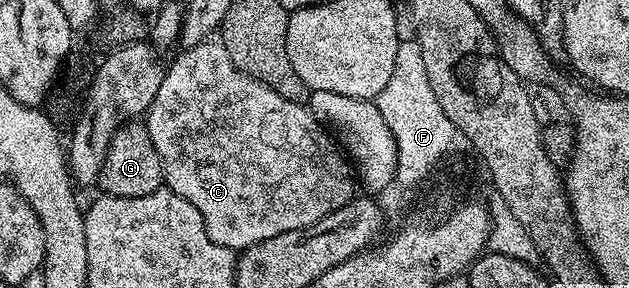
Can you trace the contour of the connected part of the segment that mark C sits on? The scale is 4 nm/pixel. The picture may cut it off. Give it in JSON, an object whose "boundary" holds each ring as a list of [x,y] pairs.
{"boundary":[[[203,42],[194,45],[192,48],[181,51],[181,56],[173,62],[168,64],[164,73],[164,81],[158,86],[158,94],[154,98],[154,102],[148,108],[146,113],[146,123],[148,125],[148,133],[150,134],[150,142],[154,142],[154,150],[158,150],[158,158],[164,167],[164,184],[174,194],[178,194],[182,198],[186,198],[186,202],[190,202],[190,206],[194,206],[194,210],[198,210],[198,214],[202,214],[202,222],[206,226],[206,234],[210,234],[211,240],[218,242],[218,246],[226,246],[233,250],[243,250],[254,246],[258,242],[266,242],[266,238],[274,238],[278,234],[286,234],[290,230],[302,230],[306,226],[314,226],[314,222],[318,222],[322,218],[326,218],[326,214],[334,214],[334,210],[338,210],[342,206],[346,206],[346,202],[350,202],[358,192],[358,180],[354,175],[353,165],[350,163],[347,155],[342,151],[341,145],[313,118],[312,113],[308,111],[307,107],[302,104],[295,104],[282,98],[281,94],[276,94],[270,86],[266,86],[262,82],[258,82],[254,78],[250,78],[242,70],[238,70],[234,66],[234,62],[230,62],[230,54],[226,54],[224,45],[219,42]]]}

